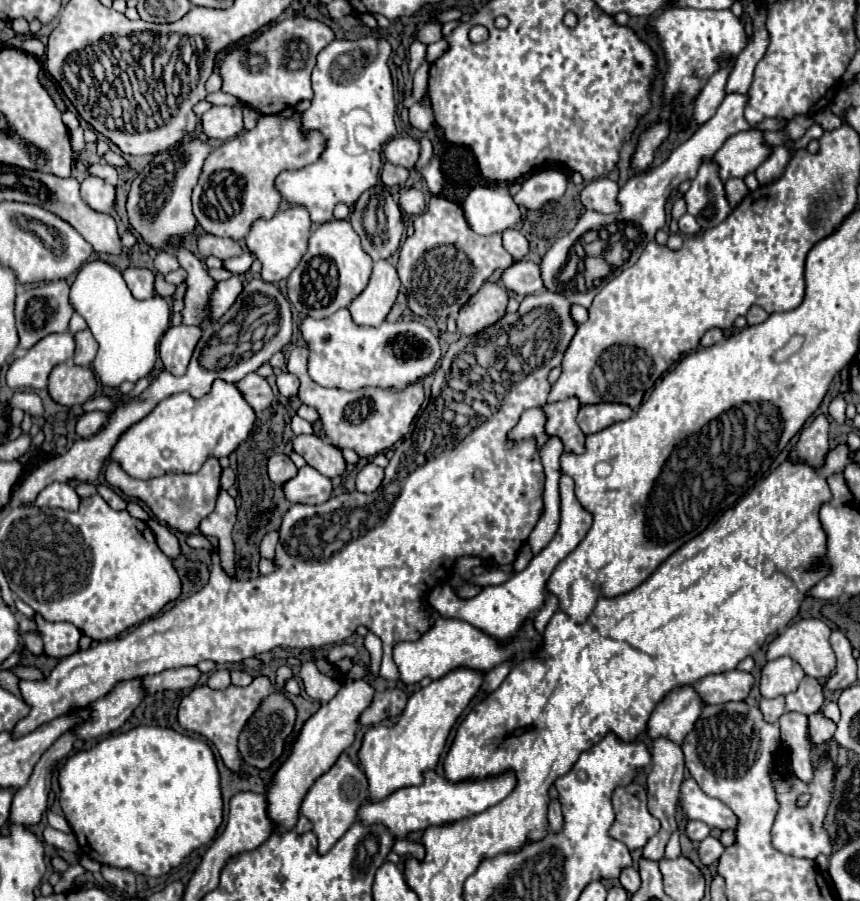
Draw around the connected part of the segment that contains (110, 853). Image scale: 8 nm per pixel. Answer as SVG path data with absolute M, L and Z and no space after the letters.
M136 726L128 732L122 734L114 734L108 736L104 740L100 740L94 748L90 750L80 750L76 754L72 754L66 764L60 768L58 772L58 784L60 784L60 806L64 810L64 816L76 836L76 842L80 846L80 850L90 856L92 860L100 862L100 864L108 864L114 868L122 868L122 870L130 870L134 874L144 874L144 876L162 876L166 872L170 872L172 868L176 868L192 850L206 846L214 836L218 826L222 824L222 794L220 794L220 774L216 768L216 758L210 750L210 746L202 740L178 734L170 728L158 728L158 726Z

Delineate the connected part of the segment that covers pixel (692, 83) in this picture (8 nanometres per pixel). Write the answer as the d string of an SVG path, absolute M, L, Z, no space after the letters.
M670 8L652 20L660 44L668 60L666 72L666 98L678 98L682 104L696 96L706 80L718 70L720 56L738 56L746 46L746 32L742 22L730 10L696 10L696 8Z

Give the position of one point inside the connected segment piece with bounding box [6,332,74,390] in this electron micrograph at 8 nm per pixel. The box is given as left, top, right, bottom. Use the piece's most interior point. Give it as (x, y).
(32, 371)

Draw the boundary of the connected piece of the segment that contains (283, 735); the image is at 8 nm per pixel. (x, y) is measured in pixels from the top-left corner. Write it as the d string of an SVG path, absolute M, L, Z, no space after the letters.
M276 690L274 694L264 698L260 708L250 718L250 722L246 724L246 728L242 730L242 734L238 738L238 748L240 748L240 754L246 760L246 764L262 770L262 768L268 768L276 758L280 758L280 754L284 752L286 738L290 736L290 732L294 728L294 720L296 720L296 710L280 690Z

